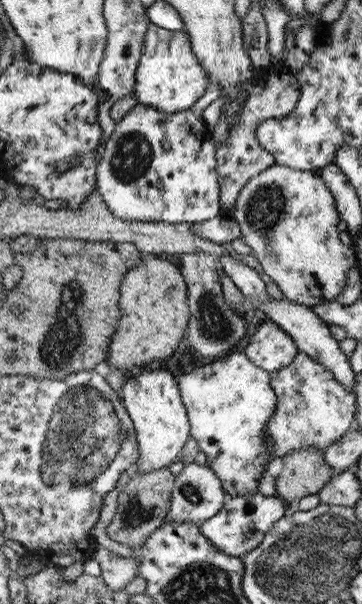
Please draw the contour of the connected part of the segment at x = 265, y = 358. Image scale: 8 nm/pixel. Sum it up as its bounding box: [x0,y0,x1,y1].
[244,320,299,374]

